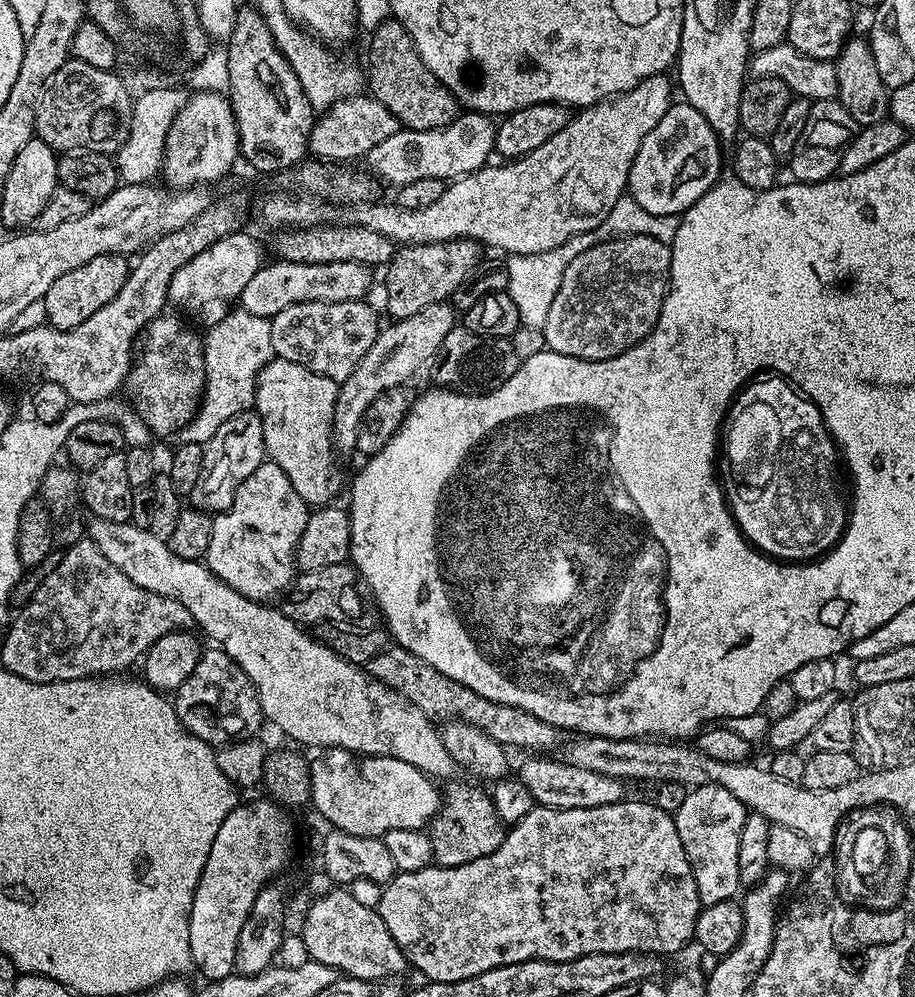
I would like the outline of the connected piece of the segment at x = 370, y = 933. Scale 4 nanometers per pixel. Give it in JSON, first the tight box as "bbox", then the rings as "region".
{"bbox":[302,890,409,980],"region":[[[328,890],[311,901],[302,929],[309,957],[354,980],[386,980],[409,971],[405,949],[390,938],[390,930],[386,930],[379,911],[348,892],[351,891]]]}

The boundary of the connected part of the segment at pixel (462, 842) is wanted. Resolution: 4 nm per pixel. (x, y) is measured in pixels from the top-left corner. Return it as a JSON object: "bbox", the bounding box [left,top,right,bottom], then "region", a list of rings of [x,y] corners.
{"bbox":[430,783,506,868],"region":[[[449,783],[449,788],[443,789],[440,808],[430,825],[432,859],[441,868],[462,866],[498,850],[506,835],[506,826],[496,816],[491,795],[472,784],[456,783]]]}

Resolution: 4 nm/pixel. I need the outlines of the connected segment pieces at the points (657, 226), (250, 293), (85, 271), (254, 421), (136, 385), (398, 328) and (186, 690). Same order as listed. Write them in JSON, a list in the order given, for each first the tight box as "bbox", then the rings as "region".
[{"bbox":[506,194,665,329],"region":[[[627,194],[620,196],[618,202],[614,202],[614,210],[606,214],[606,218],[598,226],[594,226],[592,232],[580,232],[577,236],[571,236],[562,246],[554,250],[546,250],[538,254],[522,254],[521,256],[509,255],[506,260],[508,269],[508,287],[506,291],[510,298],[514,298],[514,306],[518,306],[518,318],[525,329],[543,329],[546,322],[546,314],[550,314],[550,306],[554,303],[554,294],[558,294],[558,286],[562,284],[562,274],[566,274],[566,266],[578,258],[590,246],[600,244],[603,240],[611,240],[613,236],[653,236],[664,240],[665,217],[658,214],[650,214],[650,210],[642,210],[638,202]]]},{"bbox":[238,259,373,317],"region":[[[277,259],[276,264],[265,263],[250,278],[246,290],[242,290],[238,304],[243,311],[259,316],[273,317],[292,303],[302,302],[344,302],[346,300],[364,300],[368,287],[372,284],[373,269],[367,264],[353,260],[346,262],[326,262],[325,264],[307,264]]]},{"bbox":[42,252,129,331],"region":[[[111,252],[98,258],[90,258],[86,266],[78,266],[78,270],[70,270],[70,274],[62,274],[62,278],[58,278],[58,282],[54,282],[50,290],[46,290],[42,301],[48,315],[47,323],[58,331],[74,330],[86,318],[106,306],[118,294],[118,290],[122,290],[129,267],[127,255]]]},{"bbox":[191,410,265,514],"region":[[[254,410],[234,414],[234,418],[225,422],[218,429],[218,434],[214,434],[214,438],[210,438],[207,444],[203,445],[203,449],[202,474],[198,474],[198,482],[194,482],[192,487],[191,507],[209,514],[225,512],[234,502],[238,486],[242,486],[242,482],[246,482],[246,478],[250,478],[250,474],[254,474],[254,470],[265,463],[260,415]]]},{"bbox":[122,314,204,437],"region":[[[161,314],[150,321],[142,333],[142,343],[138,355],[123,383],[122,392],[128,395],[134,411],[140,415],[140,420],[156,436],[175,437],[180,429],[191,424],[200,411],[200,403],[204,399],[204,341],[201,333],[196,333],[195,327],[189,326],[179,315]]]},{"bbox":[332,303,458,452],"region":[[[451,303],[434,304],[418,310],[405,320],[392,320],[389,328],[381,327],[376,341],[367,350],[364,357],[355,366],[353,373],[345,381],[338,384],[336,401],[334,402],[334,418],[332,419],[332,443],[337,449],[352,452],[356,446],[356,431],[362,422],[362,414],[366,414],[366,406],[382,394],[382,390],[390,390],[407,385],[408,379],[419,368],[433,363],[436,353],[446,334],[457,327],[458,313]]]},{"bbox":[174,646,260,746],"region":[[[208,646],[201,651],[198,666],[174,693],[176,713],[185,728],[213,746],[224,746],[251,737],[260,728],[259,705],[243,670],[220,648]]]}]

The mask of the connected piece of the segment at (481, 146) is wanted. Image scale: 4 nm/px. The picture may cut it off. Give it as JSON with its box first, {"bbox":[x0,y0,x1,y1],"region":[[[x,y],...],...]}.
{"bbox":[367,110,497,186],"region":[[[468,110],[457,115],[450,126],[442,126],[438,130],[397,130],[368,152],[367,167],[377,177],[380,175],[382,179],[389,180],[392,186],[418,182],[418,178],[451,182],[469,172],[478,172],[489,163],[488,155],[493,155],[496,146],[496,125],[497,121],[491,115]]]}

